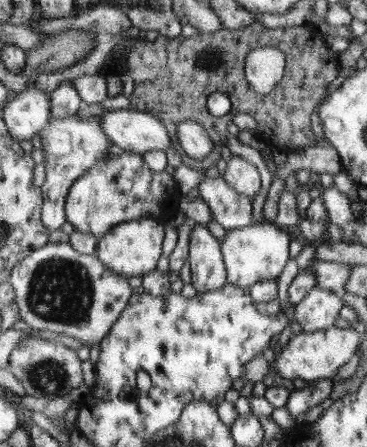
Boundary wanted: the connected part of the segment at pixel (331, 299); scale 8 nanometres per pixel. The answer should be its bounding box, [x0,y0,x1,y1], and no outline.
[294,286,343,333]

